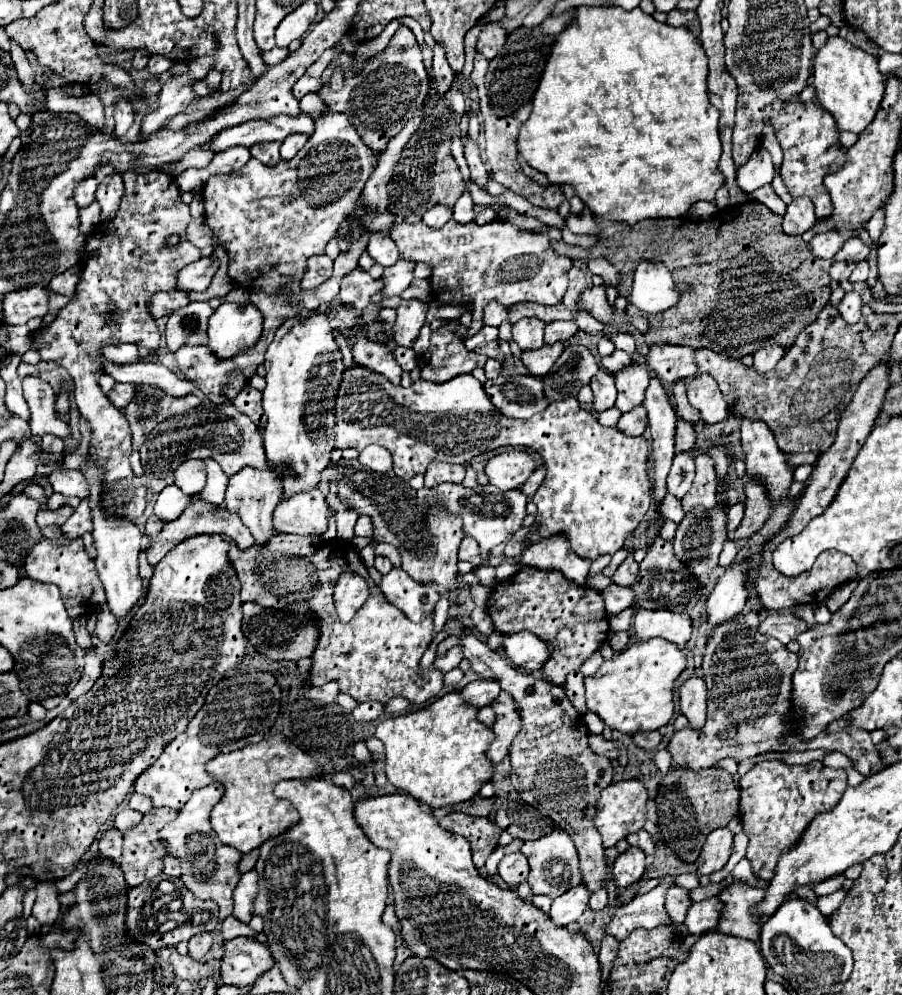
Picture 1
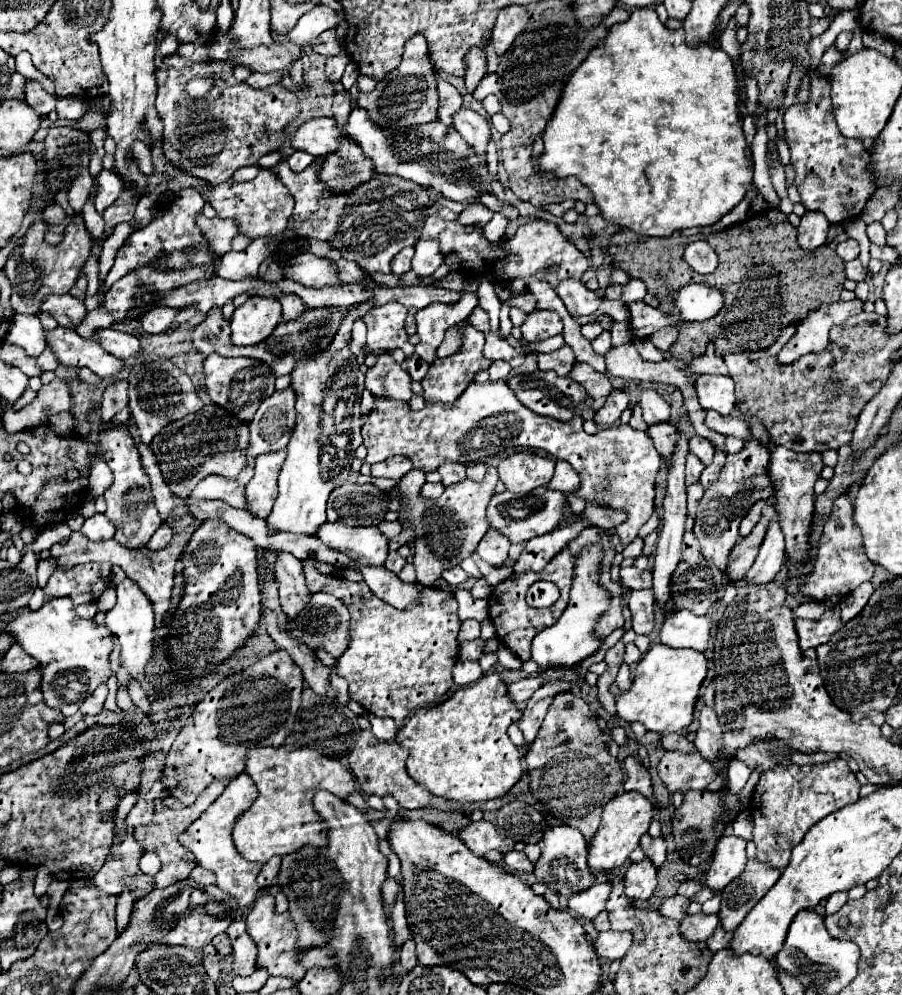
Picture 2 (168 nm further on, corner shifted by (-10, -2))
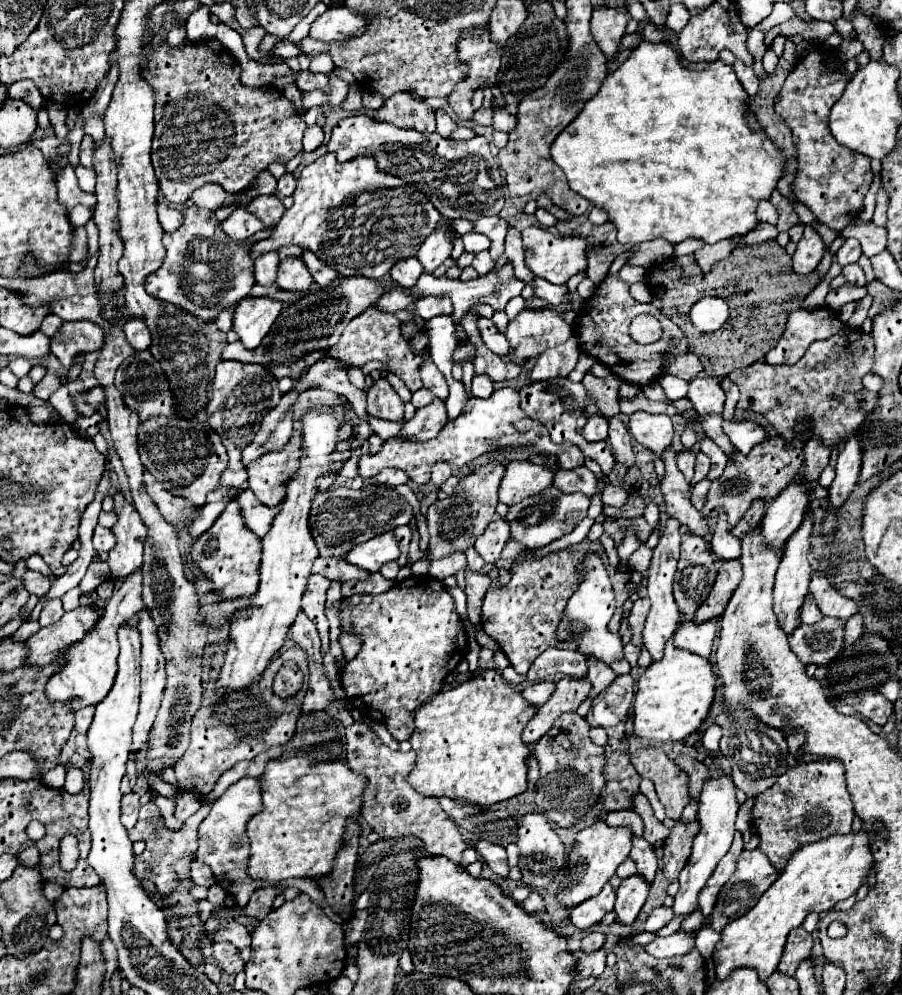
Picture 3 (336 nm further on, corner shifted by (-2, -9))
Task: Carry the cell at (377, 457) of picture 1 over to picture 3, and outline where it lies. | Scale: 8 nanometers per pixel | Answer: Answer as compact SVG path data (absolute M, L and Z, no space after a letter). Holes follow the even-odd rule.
M388 468L388 470L382 470L380 474L376 474L376 476L368 478L368 480L378 482L378 484L386 484L386 486L400 486L400 484L408 482L408 476L400 468Z

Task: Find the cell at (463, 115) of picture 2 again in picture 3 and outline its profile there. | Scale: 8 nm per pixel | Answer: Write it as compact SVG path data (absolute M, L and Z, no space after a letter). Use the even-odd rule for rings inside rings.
M436 110L436 124L438 124L438 126L436 126L438 134L444 136L444 138L450 136L450 134L458 128L458 124L456 124L444 110Z

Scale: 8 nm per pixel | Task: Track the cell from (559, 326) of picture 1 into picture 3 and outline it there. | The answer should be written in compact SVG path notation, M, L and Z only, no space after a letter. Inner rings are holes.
M482 318L482 320L480 320L480 334L482 334L482 338L484 338L486 346L488 346L492 352L500 354L500 356L502 356L502 358L506 358L506 360L510 358L508 340L506 340L506 336L498 334L498 330L496 330L496 326L494 326L494 322L492 322L492 320L486 320L486 318Z

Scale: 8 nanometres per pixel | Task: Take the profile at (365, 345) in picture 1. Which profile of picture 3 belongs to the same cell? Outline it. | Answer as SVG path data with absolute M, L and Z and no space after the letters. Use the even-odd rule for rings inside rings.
M380 376L370 386L370 390L366 392L366 398L368 398L370 416L384 418L384 420L402 420L404 418L404 402L384 376Z

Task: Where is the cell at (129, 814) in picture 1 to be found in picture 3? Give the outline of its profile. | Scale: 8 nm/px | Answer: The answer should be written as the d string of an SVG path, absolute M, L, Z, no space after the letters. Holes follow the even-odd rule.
M126 794L124 798L122 798L122 824L130 830L134 824L136 824L136 820L138 820L138 810L140 810L140 802L138 802L138 794Z

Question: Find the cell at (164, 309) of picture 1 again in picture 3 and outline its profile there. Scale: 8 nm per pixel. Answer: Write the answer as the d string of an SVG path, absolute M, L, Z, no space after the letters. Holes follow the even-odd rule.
M138 318L124 324L124 334L126 334L126 340L130 342L130 346L136 350L146 350L150 346L150 330Z

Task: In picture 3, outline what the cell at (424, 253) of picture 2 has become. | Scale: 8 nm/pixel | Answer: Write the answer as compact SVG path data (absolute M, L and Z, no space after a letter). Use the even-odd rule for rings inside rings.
M444 220L444 224L446 224L446 228L450 230L450 236L448 236L446 232L442 232L442 230L434 230L434 232L422 242L422 246L420 246L418 254L416 254L416 258L418 258L418 262L424 266L424 272L426 272L426 274L432 274L434 268L438 268L438 266L450 256L450 252L452 252L452 242L454 242L456 236L454 236L454 232L452 232L452 228L450 228L450 222Z

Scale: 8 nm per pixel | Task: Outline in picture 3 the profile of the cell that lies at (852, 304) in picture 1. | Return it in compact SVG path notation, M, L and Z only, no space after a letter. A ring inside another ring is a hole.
M830 308L818 310L794 310L788 316L786 330L776 348L766 354L768 364L796 364L814 340L826 340L840 332L844 324Z

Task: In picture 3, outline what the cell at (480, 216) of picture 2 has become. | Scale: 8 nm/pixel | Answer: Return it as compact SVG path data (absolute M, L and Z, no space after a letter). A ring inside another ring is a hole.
M488 216L488 218L480 218L474 222L474 232L488 236L492 242L490 252L494 256L494 262L498 262L498 258L504 254L506 228L508 228L508 220L500 218L500 216Z

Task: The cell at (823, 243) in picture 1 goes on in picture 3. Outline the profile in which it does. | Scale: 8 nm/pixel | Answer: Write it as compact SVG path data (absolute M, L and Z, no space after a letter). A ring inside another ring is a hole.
M846 238L844 246L836 252L836 262L838 262L840 266L846 266L846 264L854 264L860 256L862 256L860 242L858 242L856 238Z

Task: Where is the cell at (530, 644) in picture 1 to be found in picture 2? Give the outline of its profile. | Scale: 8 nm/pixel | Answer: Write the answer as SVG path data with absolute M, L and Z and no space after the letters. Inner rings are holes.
M588 545L580 551L580 555L576 555L574 581L572 581L570 603L566 611L560 615L558 623L540 631L532 641L532 659L540 667L546 667L550 663L570 667L594 655L602 647L604 639L596 635L596 621L604 615L604 611L610 605L610 597L612 597L612 593L600 585L602 559L604 559L604 549L600 545Z

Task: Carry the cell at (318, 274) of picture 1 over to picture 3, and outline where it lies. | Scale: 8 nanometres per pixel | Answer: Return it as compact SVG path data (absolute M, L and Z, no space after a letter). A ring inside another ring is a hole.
M286 258L278 266L276 286L282 290L308 290L312 286L312 276L300 258Z

